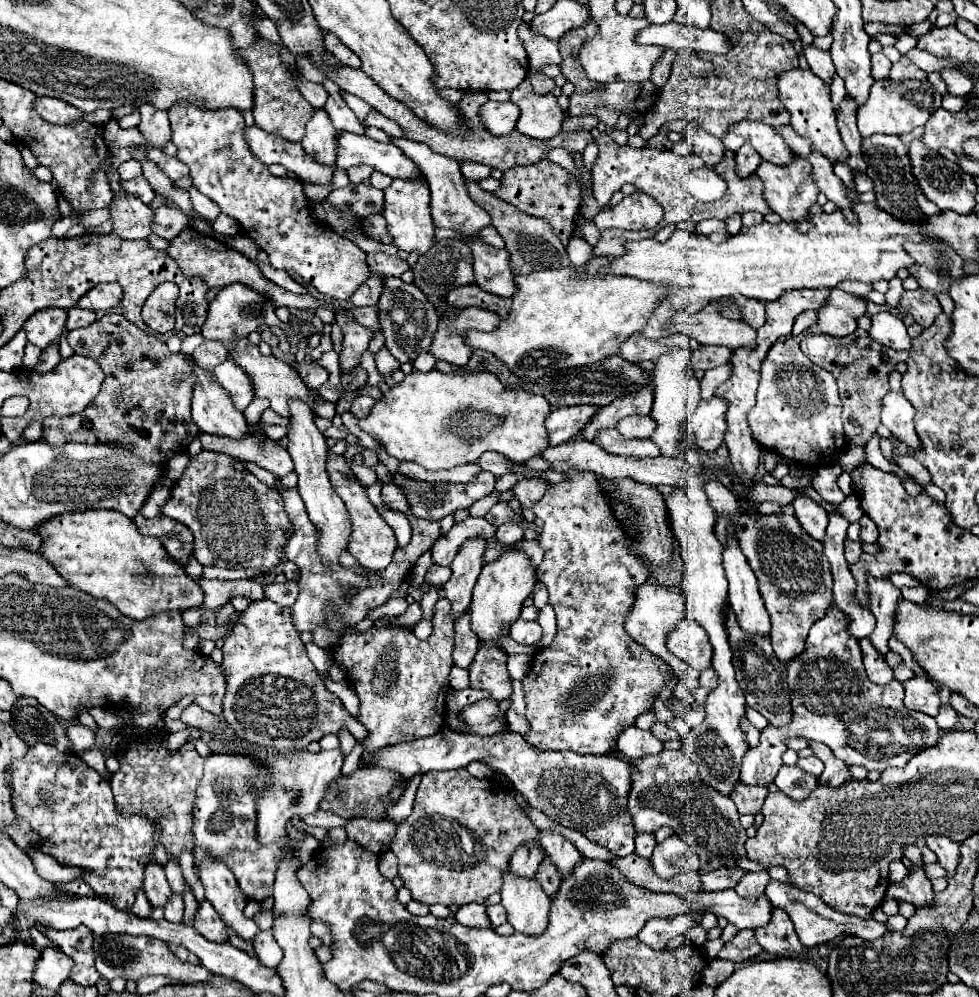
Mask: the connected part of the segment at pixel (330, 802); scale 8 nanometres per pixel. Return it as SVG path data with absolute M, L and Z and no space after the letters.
M365 766L355 770L351 776L339 776L331 788L327 790L327 800L323 800L323 810L329 810L341 818L369 818L369 820L389 820L387 808L393 804L389 792L395 786L403 786L405 778L399 772L379 768L379 766Z

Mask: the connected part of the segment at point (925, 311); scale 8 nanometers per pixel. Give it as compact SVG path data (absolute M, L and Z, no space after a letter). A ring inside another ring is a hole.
M921 288L913 290L913 292L903 292L901 298L909 298L909 314L915 318L917 324L921 324L923 328L929 328L935 318L941 314L941 306L937 302L937 298L929 292L923 292Z

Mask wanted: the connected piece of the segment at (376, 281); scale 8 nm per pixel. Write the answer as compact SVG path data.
M371 276L367 282L363 282L359 286L359 292L355 292L355 296L351 296L351 302L355 306L375 306L379 302L383 288L385 288L385 282L379 276Z

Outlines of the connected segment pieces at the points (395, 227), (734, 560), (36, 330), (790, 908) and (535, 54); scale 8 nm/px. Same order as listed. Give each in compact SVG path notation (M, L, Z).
M423 178L415 180L393 180L385 192L385 210L383 216L389 226L389 234L395 238L395 246L401 250L415 250L419 254L427 252L433 246L433 220L431 220L431 208L429 208L429 192L427 182Z
M729 538L729 542L725 544L723 564L729 580L729 604L737 616L739 626L745 632L751 632L751 636L769 634L771 620L763 600L759 598L755 574L751 574L747 558L743 556L735 538Z
M45 308L39 310L35 314L31 314L25 324L23 330L27 332L27 338L31 344L45 348L49 346L53 340L59 340L65 328L65 320L67 320L67 310L63 308Z
M773 878L769 880L769 884L765 888L765 894L775 908L783 908L791 916L791 920L795 924L795 932L797 932L801 944L807 946L807 948L835 942L841 934L853 934L853 936L859 936L861 940L871 942L875 938L881 938L887 932L885 924L875 922L873 918L871 920L863 920L859 916L847 916L847 914L835 912L819 896L809 894L809 892L803 892L803 890L797 890L795 886L785 884L785 882L779 882L779 880L773 880Z
M527 22L519 26L519 38L523 40L523 46L529 54L531 68L541 68L545 64L559 64L559 46L553 40L543 40L543 36L531 36L531 28L527 28Z

